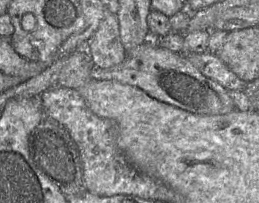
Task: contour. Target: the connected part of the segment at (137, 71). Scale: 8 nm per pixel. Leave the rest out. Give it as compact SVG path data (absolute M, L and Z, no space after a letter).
M153 40L146 41L126 54L125 60L111 68L100 68L96 65L91 69L92 80L117 81L143 90L150 97L160 102L175 106L201 115L223 115L235 110L229 91L218 82L203 75L183 53L177 54L157 46Z

